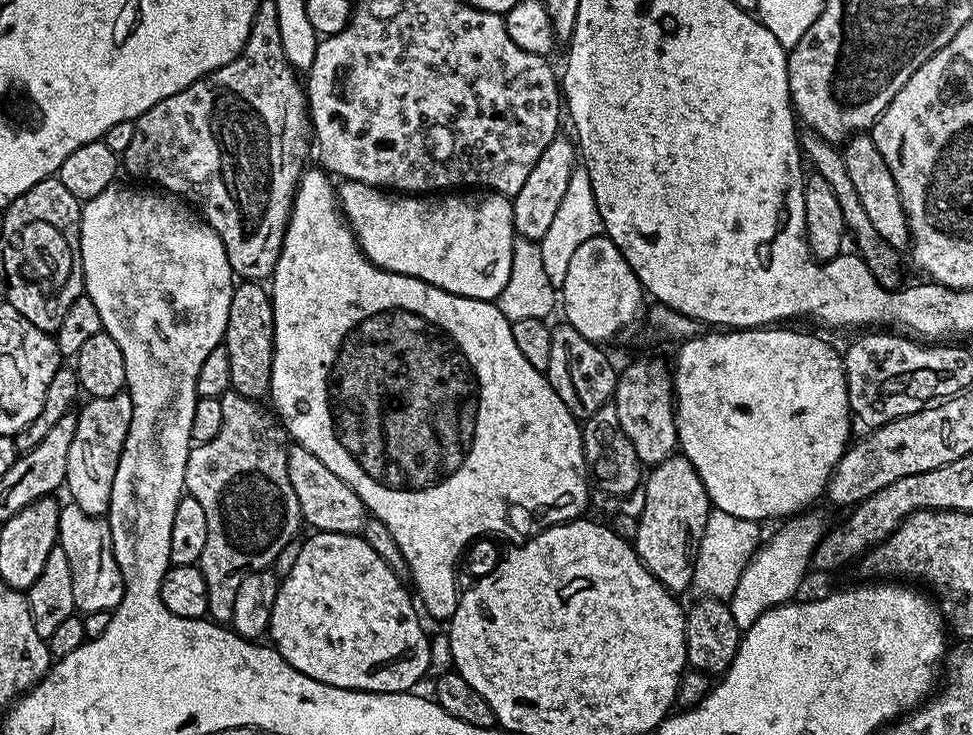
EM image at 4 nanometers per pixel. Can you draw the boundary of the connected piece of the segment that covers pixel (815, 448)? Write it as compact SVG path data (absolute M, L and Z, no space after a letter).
M765 326L743 330L708 330L695 336L693 340L685 340L679 345L680 353L676 356L676 368L674 364L678 448L692 463L694 470L698 470L698 478L702 478L702 486L706 490L711 507L717 512L734 514L734 518L765 522L764 520L770 519L771 516L792 518L811 509L815 505L812 503L819 496L825 495L832 471L848 451L850 441L853 439L854 413L848 401L848 383L844 373L843 355L839 351L836 353L820 336L811 336L808 332L791 332L788 328L791 327Z

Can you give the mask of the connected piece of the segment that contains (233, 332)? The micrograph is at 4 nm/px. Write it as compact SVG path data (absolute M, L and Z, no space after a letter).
M240 282L233 287L222 347L228 355L231 391L251 400L263 401L272 390L274 366L274 310L269 289L263 283Z

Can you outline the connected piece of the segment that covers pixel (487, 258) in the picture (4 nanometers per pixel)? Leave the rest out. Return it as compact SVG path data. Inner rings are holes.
M344 180L341 185L338 188L338 207L369 262L379 265L384 244L392 244L390 268L393 272L413 276L450 294L475 300L495 301L502 294L502 286L506 286L506 278L510 278L510 258L517 238L514 210L509 197L491 190L456 190L451 194L393 194L357 180Z

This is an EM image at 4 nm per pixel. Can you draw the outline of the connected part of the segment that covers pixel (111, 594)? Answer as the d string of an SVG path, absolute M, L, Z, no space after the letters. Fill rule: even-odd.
M68 502L60 509L58 534L58 546L66 550L66 558L70 558L70 578L74 578L76 612L87 614L114 611L124 597L124 576L118 570L118 562L114 558L107 519L86 514L86 510Z

